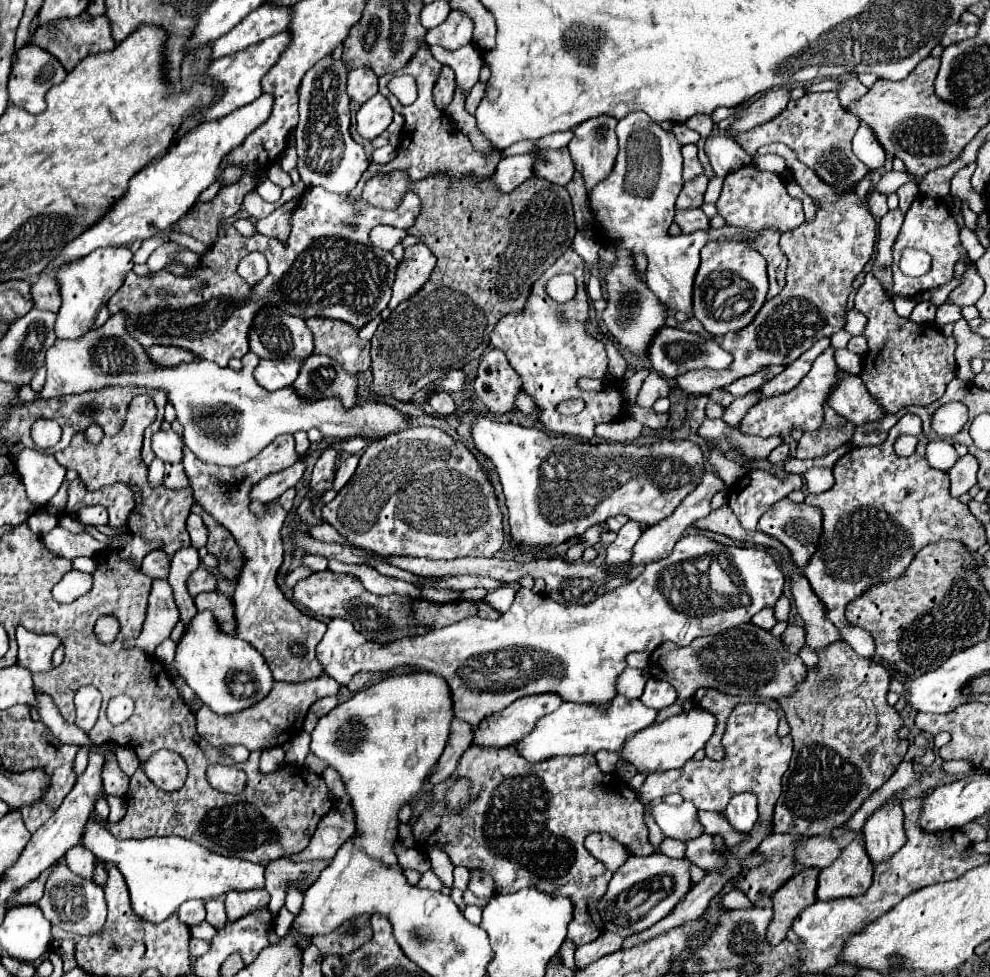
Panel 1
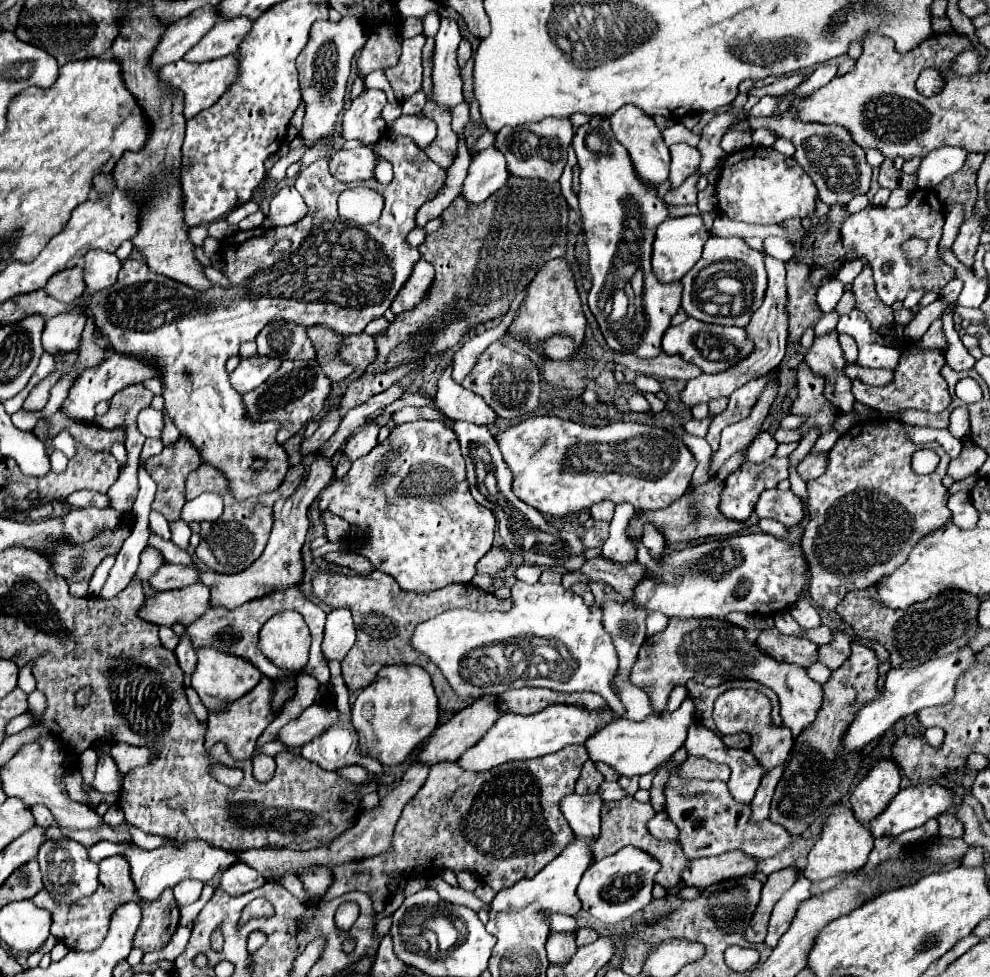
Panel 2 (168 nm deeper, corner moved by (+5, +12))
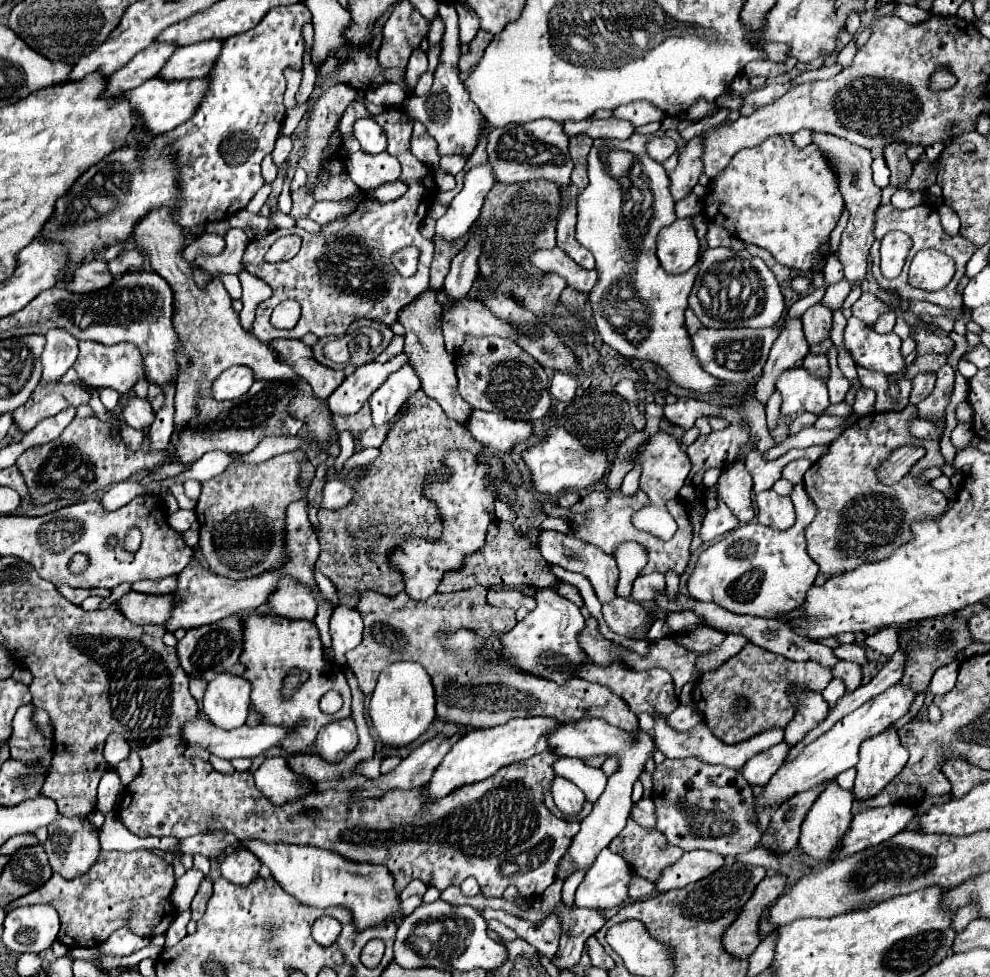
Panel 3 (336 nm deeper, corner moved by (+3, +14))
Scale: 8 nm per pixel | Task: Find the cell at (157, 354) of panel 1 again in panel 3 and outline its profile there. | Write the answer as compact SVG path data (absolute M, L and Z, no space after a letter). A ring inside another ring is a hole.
M40 383L28 401L20 405L14 413L12 419L20 427L22 433L28 433L34 429L42 419L54 417L66 407L78 407L88 403L90 393L84 389L74 389L74 385L44 385Z

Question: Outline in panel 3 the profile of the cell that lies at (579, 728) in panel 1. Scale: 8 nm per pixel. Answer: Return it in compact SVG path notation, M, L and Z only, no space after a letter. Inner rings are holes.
M530 717L530 719L510 719L504 725L468 733L466 737L462 737L460 741L456 741L452 745L452 749L446 753L442 763L436 767L430 781L424 785L426 797L442 799L464 785L472 785L472 783L492 777L500 767L506 767L506 765L522 761L522 759L530 759L532 755L546 751L548 749L546 733L550 733L550 729L554 729L554 725L558 725L556 719Z

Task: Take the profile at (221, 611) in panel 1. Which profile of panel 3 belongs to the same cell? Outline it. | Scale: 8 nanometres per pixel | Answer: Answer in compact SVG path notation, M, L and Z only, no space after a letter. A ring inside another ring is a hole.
M126 593L118 601L114 601L118 611L132 623L144 625L144 623L158 623L164 625L166 617L170 617L170 609L174 605L174 597L152 597L142 593Z

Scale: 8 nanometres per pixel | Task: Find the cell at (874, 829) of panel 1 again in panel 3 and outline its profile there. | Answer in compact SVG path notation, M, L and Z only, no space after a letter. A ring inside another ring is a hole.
M894 727L870 737L860 747L860 761L856 765L856 799L868 799L878 795L906 765L908 753L900 745Z

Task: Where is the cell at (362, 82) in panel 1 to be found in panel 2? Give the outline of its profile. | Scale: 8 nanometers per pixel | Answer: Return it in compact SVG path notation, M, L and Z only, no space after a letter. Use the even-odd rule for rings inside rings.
M376 31L370 35L366 45L362 47L356 67L362 77L372 73L374 69L394 67L400 57L400 37L392 37L392 31Z

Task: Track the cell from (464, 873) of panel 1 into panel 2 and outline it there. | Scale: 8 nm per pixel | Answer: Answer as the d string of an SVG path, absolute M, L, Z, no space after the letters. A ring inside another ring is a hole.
M460 871L458 875L458 885L462 887L462 889L466 889L466 891L474 891L476 889L476 885L478 885L478 879L476 879L476 875L472 873L472 871Z

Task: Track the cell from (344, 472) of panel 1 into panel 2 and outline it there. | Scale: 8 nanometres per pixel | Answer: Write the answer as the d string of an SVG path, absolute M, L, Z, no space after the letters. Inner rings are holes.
M366 423L360 433L354 433L354 435L348 439L342 455L344 455L350 463L356 461L358 457L366 455L366 453L378 443L378 429L380 429L380 427L378 427L376 423Z

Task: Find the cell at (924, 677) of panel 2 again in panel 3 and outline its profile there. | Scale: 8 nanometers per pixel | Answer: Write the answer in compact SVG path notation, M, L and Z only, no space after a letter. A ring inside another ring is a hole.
M898 683L898 685L892 685L890 689L886 689L886 693L880 693L878 697L866 701L866 705L858 707L854 713L848 713L846 717L842 717L830 731L820 735L810 745L806 745L794 761L782 765L772 775L772 779L762 787L762 793L754 799L754 811L750 813L750 821L758 823L758 813L762 809L778 807L784 801L788 801L790 797L794 797L796 793L808 791L808 789L816 787L818 783L830 781L830 779L838 777L842 771L854 767L858 763L858 747L868 737L874 737L874 735L882 733L884 729L894 725L900 717L904 717L910 711L912 701L914 701L914 693L910 693L910 689L906 689L904 685Z

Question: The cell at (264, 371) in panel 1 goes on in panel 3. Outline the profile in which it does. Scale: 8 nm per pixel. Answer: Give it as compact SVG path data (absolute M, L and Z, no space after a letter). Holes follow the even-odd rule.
M230 367L224 373L220 373L218 379L212 383L212 387L210 387L212 399L216 399L216 401L238 399L250 389L252 383L254 383L254 375L250 373L250 369Z

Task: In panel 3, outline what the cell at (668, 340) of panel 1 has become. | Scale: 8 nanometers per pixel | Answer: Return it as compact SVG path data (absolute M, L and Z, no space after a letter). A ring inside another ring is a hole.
M700 329L692 337L694 351L700 359L700 365L710 371L714 377L728 383L750 383L762 375L762 367L768 359L770 347L778 337L780 329ZM758 345L758 347L756 347Z

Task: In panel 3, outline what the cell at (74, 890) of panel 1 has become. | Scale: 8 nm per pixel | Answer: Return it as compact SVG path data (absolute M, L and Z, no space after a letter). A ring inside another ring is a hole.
M60 815L48 825L48 841L44 843L44 849L48 853L48 859L50 859L50 865L54 871L58 871L66 879L80 877L82 873L86 873L86 869L90 869L90 865L96 861L96 857L100 853L98 829L84 817Z

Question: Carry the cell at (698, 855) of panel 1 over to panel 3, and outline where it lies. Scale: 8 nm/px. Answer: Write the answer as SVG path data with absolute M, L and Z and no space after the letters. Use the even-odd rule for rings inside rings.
M642 797L638 803L634 803L630 817L642 827L654 827L654 803L652 803L652 799Z

